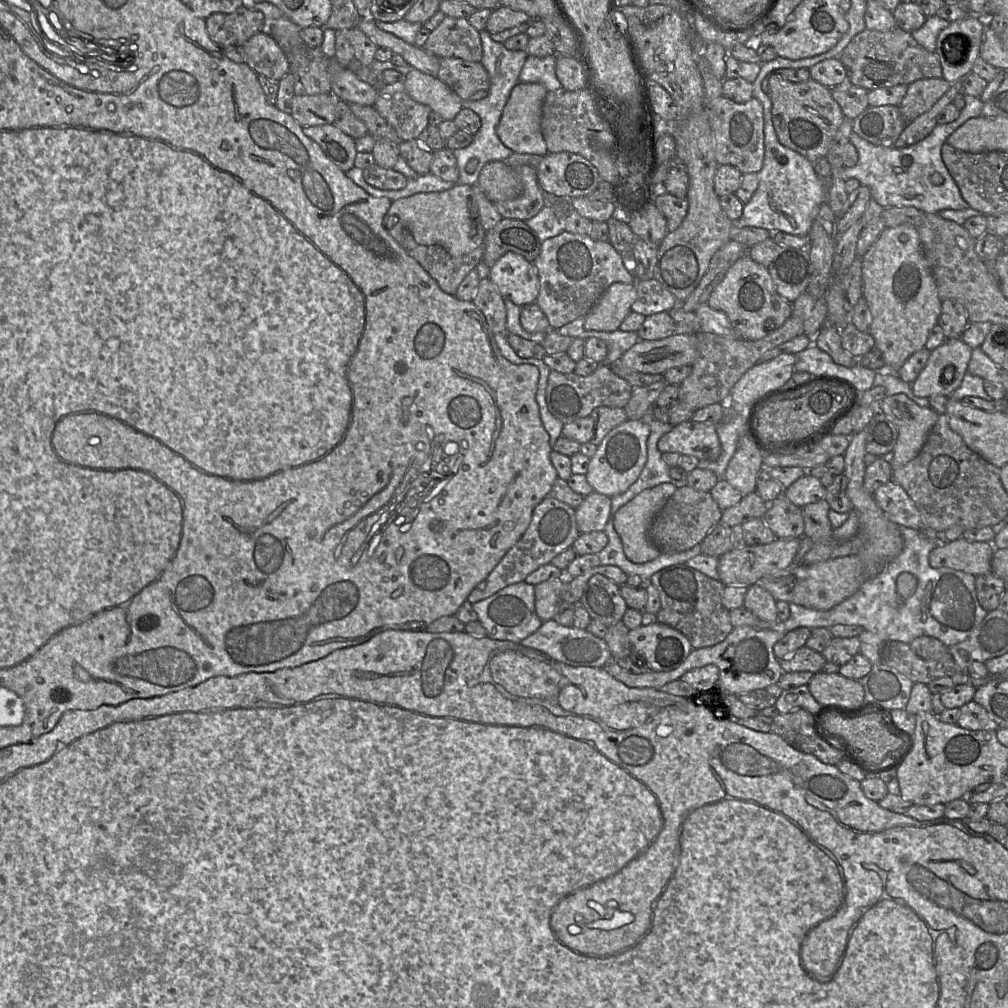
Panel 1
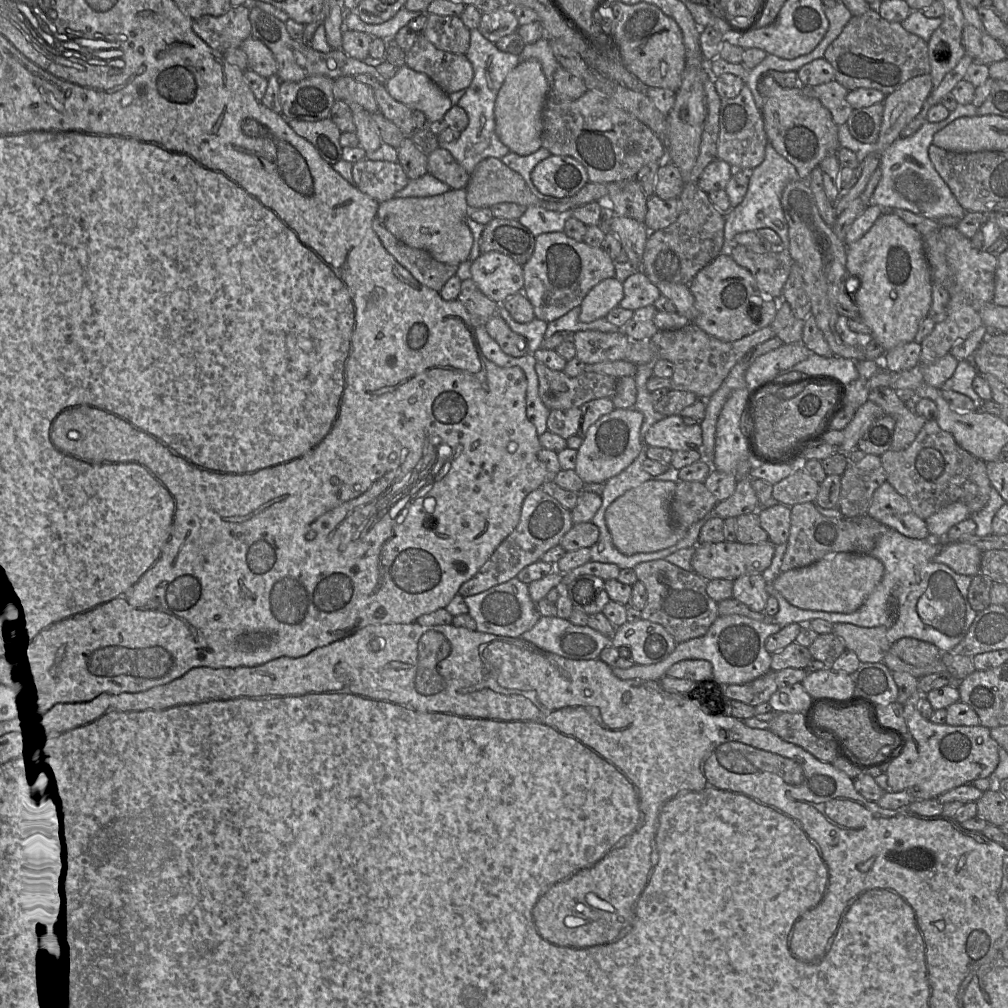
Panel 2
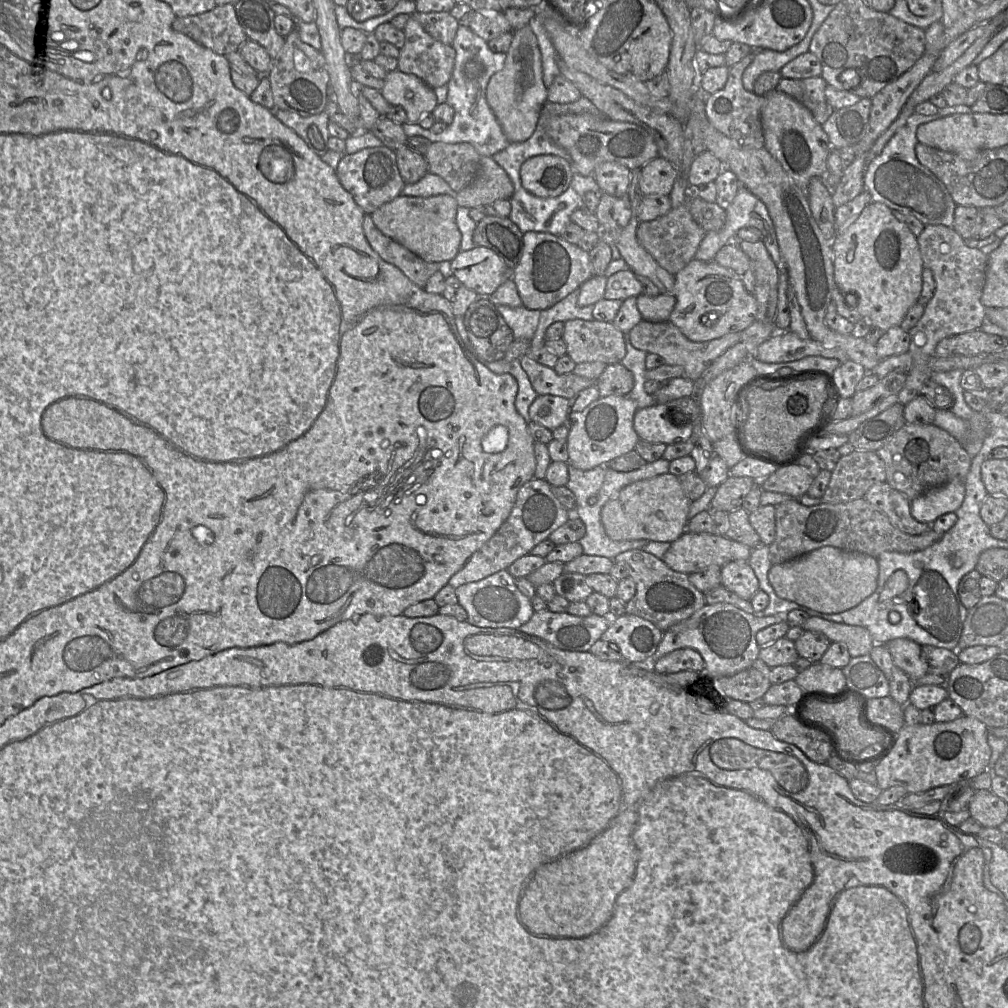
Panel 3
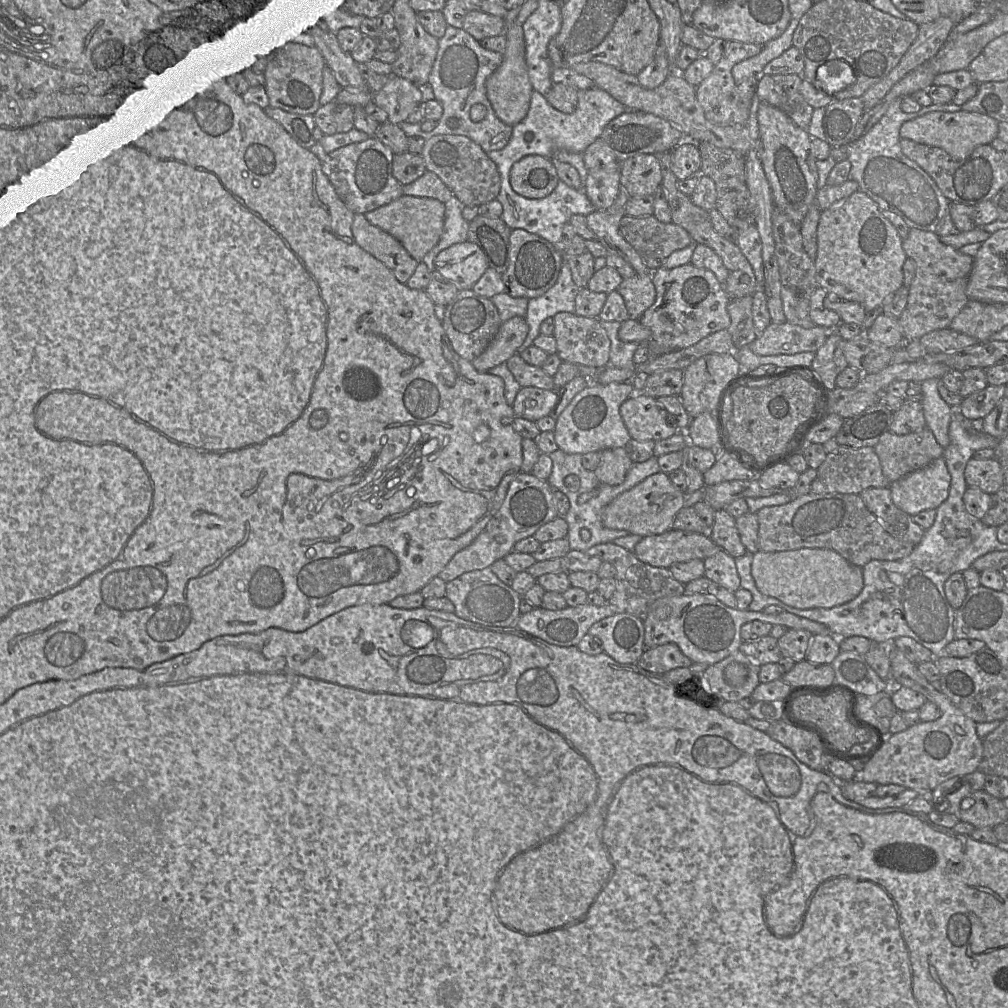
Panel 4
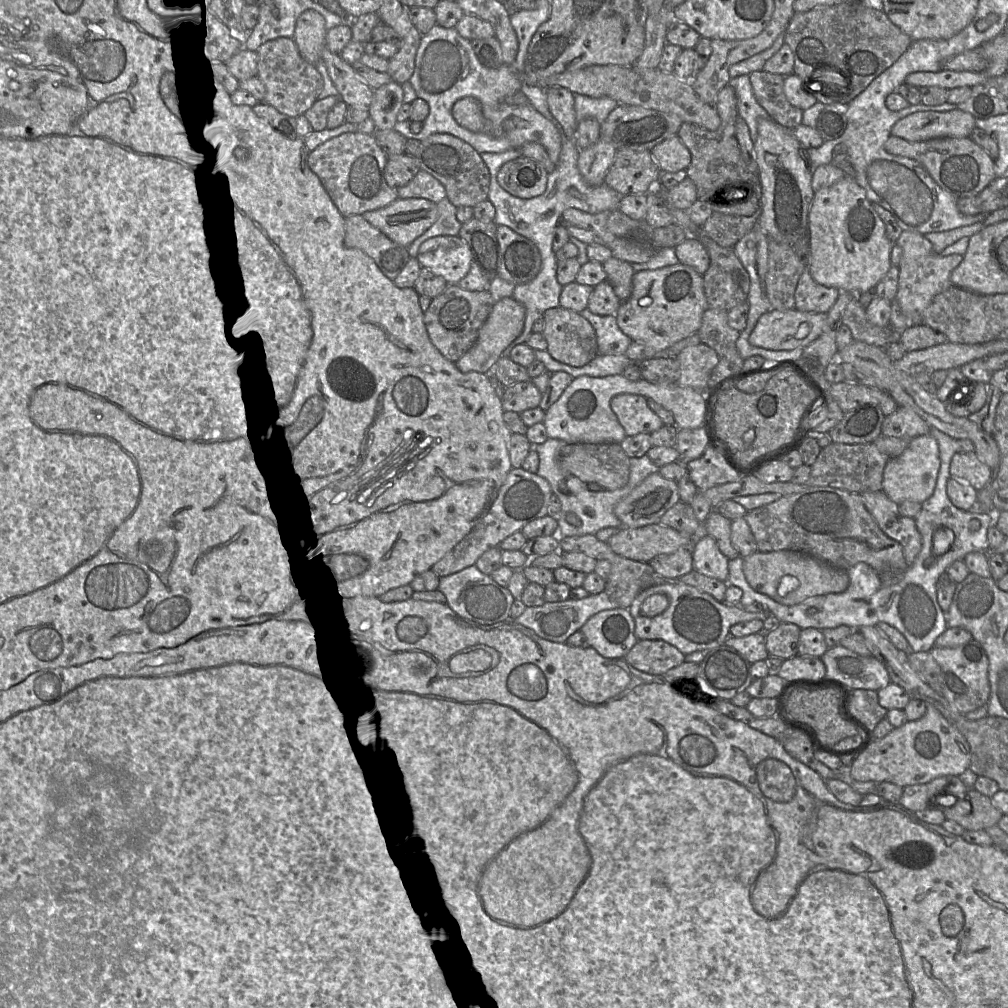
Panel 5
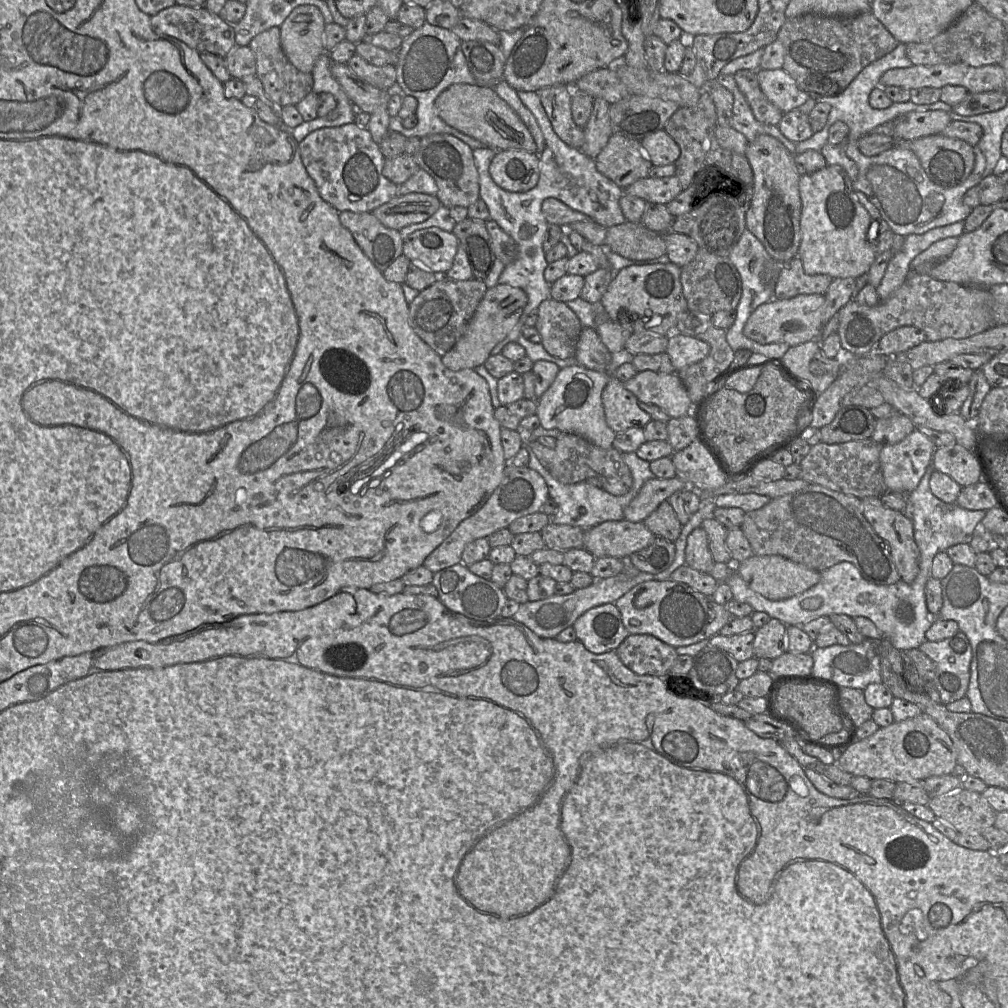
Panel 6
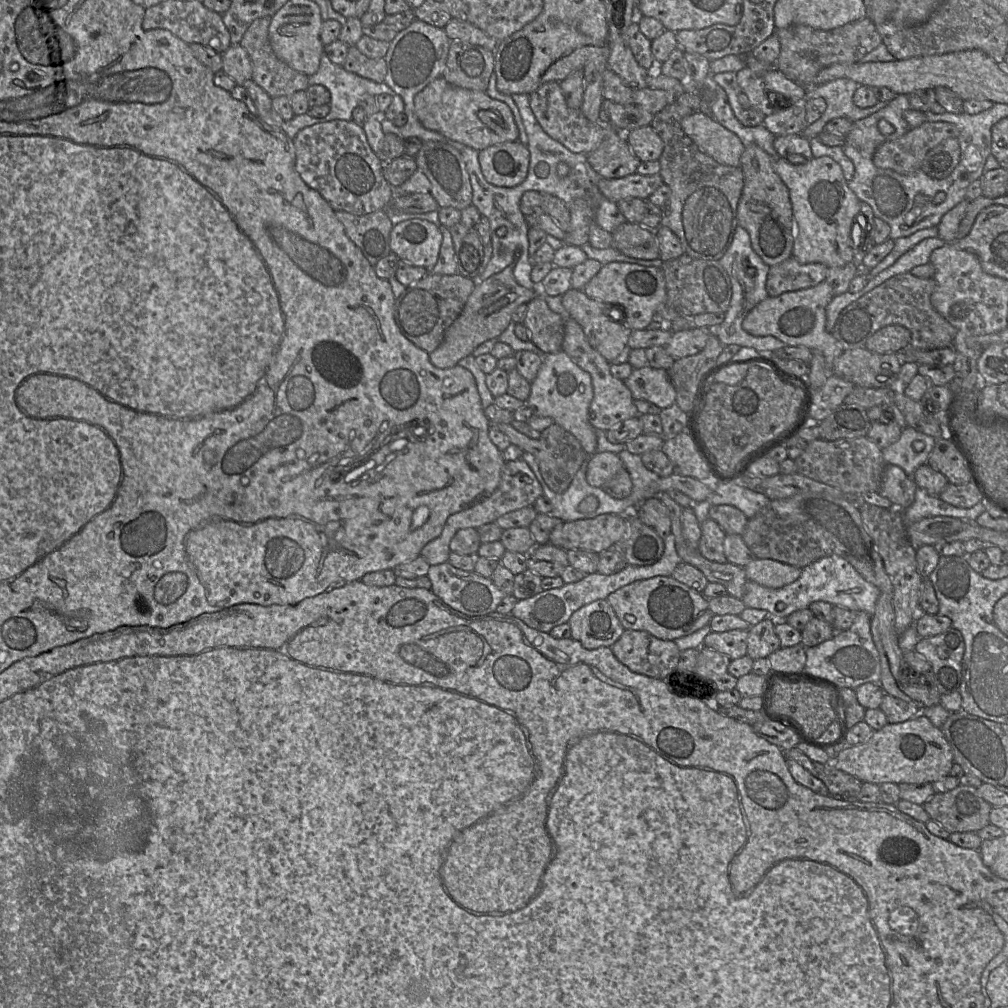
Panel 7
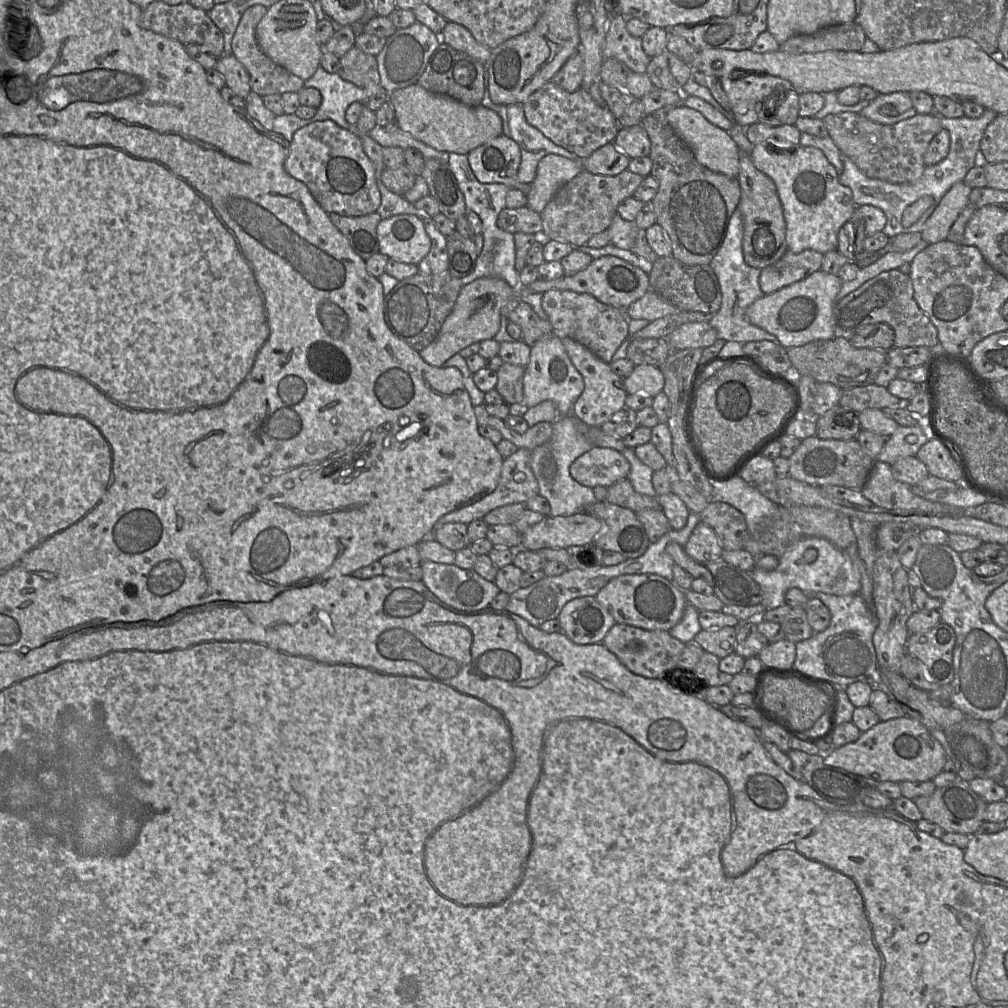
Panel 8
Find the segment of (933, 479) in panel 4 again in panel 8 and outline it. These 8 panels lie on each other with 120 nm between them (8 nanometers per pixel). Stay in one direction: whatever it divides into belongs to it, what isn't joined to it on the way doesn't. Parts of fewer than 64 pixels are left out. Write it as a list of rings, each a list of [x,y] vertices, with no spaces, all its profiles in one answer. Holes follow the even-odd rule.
[[[922,425],[899,426],[896,431],[888,437],[877,460],[892,465],[901,458],[916,456],[919,448],[929,439],[933,438],[935,438],[934,435],[925,432]],[[909,435],[917,437],[916,443],[909,444],[907,442],[907,436]]]

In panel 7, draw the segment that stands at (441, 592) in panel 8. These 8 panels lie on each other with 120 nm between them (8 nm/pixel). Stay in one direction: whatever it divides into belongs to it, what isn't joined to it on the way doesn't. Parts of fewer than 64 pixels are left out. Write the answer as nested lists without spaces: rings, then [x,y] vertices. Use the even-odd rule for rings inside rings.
[[[449,562],[431,565],[427,576],[431,581],[430,590],[446,605],[466,616],[486,615],[496,612],[497,606],[506,595],[489,578],[485,578],[474,571],[458,569]]]

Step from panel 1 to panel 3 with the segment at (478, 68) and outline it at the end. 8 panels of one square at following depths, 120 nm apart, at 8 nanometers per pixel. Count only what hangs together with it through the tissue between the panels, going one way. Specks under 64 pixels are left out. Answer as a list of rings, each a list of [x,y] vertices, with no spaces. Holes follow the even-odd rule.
[[[414,16],[403,29],[405,43],[399,49],[397,70],[413,74],[433,89],[444,89],[455,63],[455,50],[431,37]]]

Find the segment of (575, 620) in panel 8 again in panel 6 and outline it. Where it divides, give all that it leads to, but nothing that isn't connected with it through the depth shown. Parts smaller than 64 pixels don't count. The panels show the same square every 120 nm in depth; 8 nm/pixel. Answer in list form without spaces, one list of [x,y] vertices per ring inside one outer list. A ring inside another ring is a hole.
[[[615,603],[593,607],[574,622],[577,640],[595,654],[616,650],[630,634]]]

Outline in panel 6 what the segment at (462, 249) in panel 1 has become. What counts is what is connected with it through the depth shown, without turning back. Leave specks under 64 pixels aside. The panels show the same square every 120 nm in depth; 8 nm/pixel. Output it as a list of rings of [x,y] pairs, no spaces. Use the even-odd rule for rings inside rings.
[[[409,193],[397,196],[371,213],[386,227],[400,231],[431,217],[441,206],[435,195]]]

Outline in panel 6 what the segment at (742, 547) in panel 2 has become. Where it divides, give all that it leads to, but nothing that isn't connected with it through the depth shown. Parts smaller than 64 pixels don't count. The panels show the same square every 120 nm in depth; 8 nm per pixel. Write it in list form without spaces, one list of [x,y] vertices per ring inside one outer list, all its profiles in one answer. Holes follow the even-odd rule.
[[[605,521],[584,529],[583,548],[595,558],[611,556],[627,560],[632,553],[646,548],[654,538],[643,522]]]

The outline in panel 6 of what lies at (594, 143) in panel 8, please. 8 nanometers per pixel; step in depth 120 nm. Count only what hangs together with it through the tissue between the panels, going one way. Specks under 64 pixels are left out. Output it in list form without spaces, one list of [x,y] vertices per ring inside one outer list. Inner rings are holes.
[[[556,84],[537,93],[558,137],[568,146],[581,149],[584,143],[584,130],[578,127],[572,118],[571,86]]]

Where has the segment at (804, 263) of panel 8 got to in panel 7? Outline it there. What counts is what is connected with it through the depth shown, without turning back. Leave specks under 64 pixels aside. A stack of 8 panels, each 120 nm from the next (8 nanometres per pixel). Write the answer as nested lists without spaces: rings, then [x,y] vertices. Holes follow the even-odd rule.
[[[792,256],[770,267],[766,281],[768,296],[814,287],[826,280],[828,268],[822,263],[802,264]]]

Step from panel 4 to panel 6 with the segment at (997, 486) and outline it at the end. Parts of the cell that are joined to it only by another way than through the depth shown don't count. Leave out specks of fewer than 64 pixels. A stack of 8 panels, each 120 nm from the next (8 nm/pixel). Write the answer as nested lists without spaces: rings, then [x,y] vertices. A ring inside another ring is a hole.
[[[957,443],[936,447],[932,464],[935,471],[950,476],[962,488],[980,482],[986,475],[980,456]]]

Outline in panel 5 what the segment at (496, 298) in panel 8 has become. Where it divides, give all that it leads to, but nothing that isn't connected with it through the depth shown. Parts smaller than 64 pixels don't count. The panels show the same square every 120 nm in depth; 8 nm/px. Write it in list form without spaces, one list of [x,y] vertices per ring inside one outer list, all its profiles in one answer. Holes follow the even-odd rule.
[[[513,297],[502,298],[495,302],[492,310],[479,330],[474,345],[455,363],[463,373],[480,372],[490,374],[495,363],[503,356],[505,349],[521,335],[524,328],[525,308]]]

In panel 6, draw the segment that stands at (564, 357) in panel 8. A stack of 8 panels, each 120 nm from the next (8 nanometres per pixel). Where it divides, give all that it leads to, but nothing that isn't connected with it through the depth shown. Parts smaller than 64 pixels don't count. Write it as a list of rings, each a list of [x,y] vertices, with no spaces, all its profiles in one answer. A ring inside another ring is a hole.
[[[579,364],[560,369],[550,387],[536,400],[541,426],[578,435],[600,448],[612,447],[616,433],[606,423],[602,403],[602,392],[611,377],[612,374],[591,371]]]

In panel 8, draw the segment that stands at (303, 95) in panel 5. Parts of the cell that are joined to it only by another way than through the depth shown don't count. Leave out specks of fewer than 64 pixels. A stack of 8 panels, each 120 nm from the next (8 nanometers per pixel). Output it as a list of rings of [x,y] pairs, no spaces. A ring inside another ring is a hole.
[[[254,5],[249,7],[243,13],[232,38],[231,48],[232,55],[245,67],[250,77],[251,91],[264,97],[270,94],[282,95],[286,92],[299,92],[304,87],[304,81],[287,71],[285,68],[274,63],[266,56],[259,47],[255,31],[258,23],[267,12],[266,7]]]

